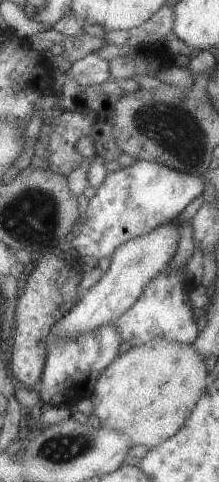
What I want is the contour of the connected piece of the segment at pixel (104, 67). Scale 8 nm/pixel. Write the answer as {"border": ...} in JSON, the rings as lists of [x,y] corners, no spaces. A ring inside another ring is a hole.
{"border":[[[96,52],[83,56],[76,61],[68,74],[80,85],[102,84],[112,80],[110,65],[106,59],[102,59]]]}

